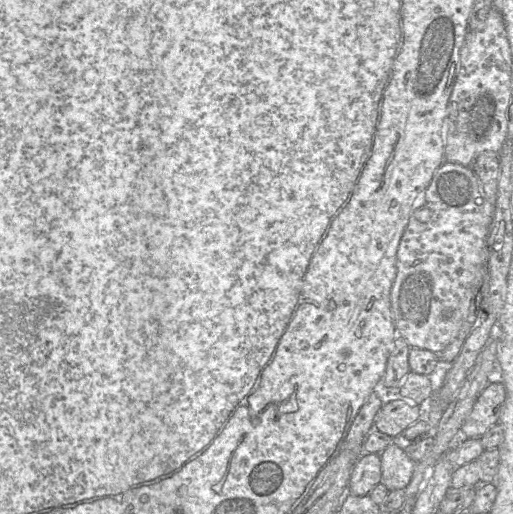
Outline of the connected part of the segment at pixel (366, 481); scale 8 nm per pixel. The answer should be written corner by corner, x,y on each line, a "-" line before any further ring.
363,453
357,460
349,480
349,493
368,495
381,483
381,458
378,453

